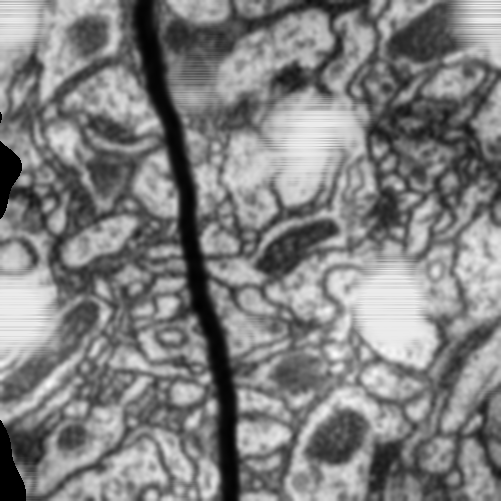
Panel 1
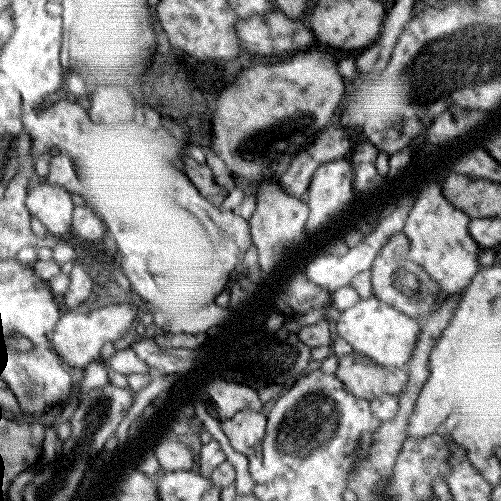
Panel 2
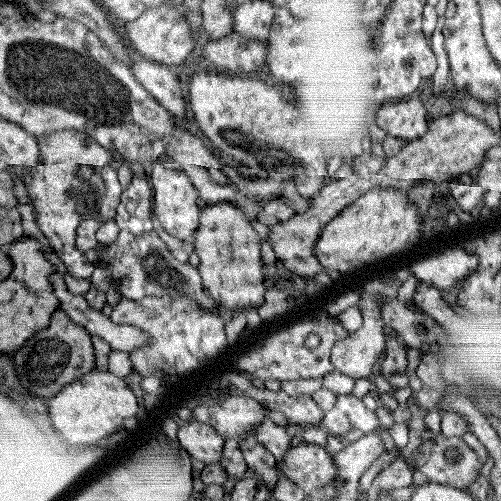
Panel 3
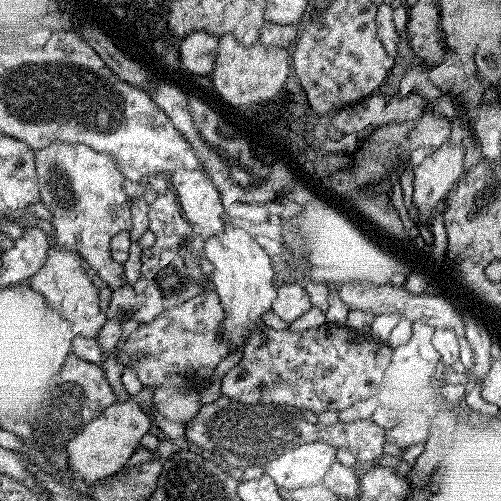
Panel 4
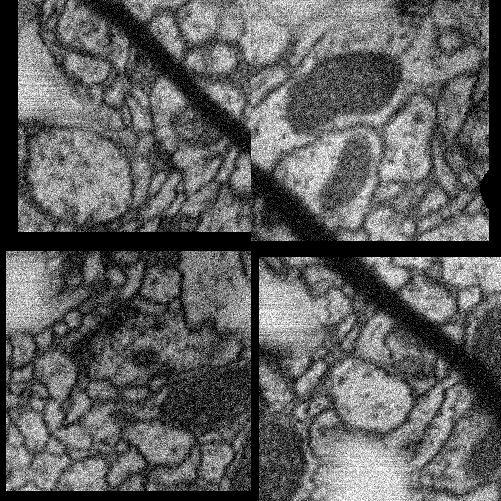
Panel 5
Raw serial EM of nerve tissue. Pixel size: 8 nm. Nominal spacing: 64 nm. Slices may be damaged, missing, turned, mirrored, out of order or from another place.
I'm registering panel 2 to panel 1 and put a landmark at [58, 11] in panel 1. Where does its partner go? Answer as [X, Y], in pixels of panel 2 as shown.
[9, 51]

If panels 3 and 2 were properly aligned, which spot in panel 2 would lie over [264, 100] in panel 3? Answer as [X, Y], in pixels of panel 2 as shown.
[255, 85]

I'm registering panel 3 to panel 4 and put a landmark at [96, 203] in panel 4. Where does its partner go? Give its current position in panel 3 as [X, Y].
[67, 191]

